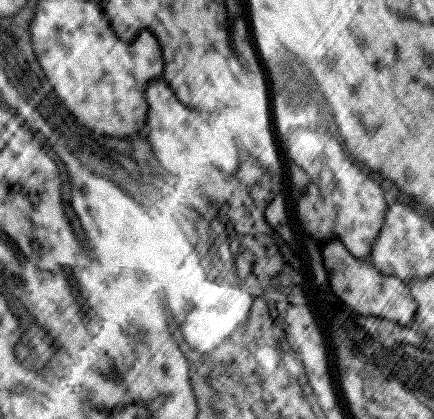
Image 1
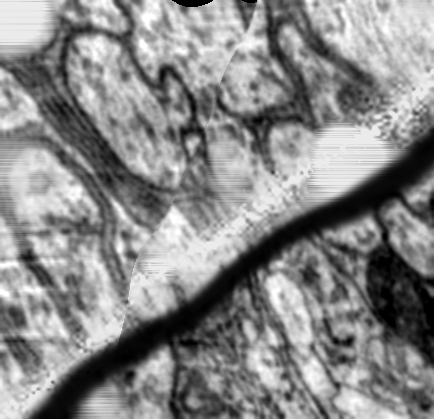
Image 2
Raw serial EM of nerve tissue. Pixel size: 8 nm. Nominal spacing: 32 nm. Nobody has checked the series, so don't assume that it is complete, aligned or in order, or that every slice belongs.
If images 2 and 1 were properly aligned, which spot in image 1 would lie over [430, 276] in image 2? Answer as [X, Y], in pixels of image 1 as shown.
[369, 316]

